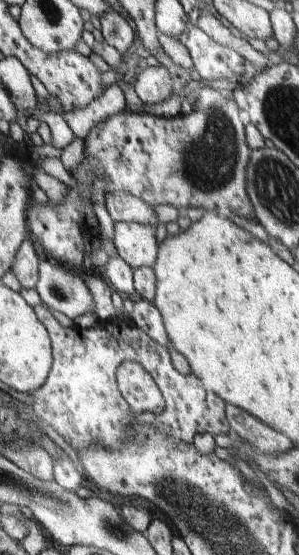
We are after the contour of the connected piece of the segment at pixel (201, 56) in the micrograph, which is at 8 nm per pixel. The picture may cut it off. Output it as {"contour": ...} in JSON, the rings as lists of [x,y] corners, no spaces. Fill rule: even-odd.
{"contour":[[[198,25],[190,26],[187,33],[185,46],[193,60],[193,67],[203,79],[227,78],[235,88],[250,81],[258,72],[238,52],[211,38]]]}

